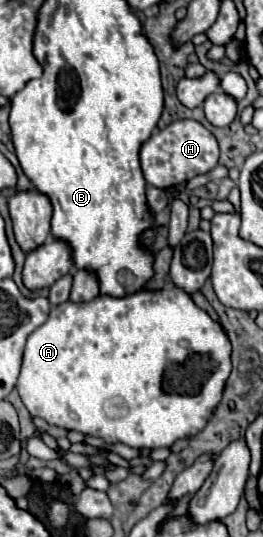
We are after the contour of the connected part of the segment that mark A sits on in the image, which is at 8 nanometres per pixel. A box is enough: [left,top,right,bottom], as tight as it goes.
[17,286,231,450]

